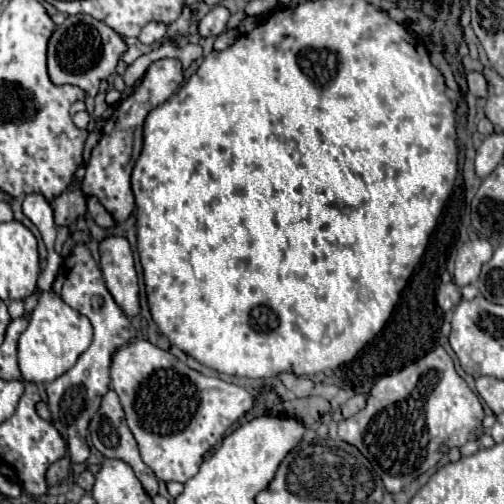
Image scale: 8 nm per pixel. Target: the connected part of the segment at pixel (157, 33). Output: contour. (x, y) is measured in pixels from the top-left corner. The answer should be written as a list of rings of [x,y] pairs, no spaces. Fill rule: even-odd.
[[[147,23],[141,33],[139,33],[139,41],[145,43],[145,45],[153,45],[153,43],[161,43],[167,35],[167,25],[161,25],[161,23]]]

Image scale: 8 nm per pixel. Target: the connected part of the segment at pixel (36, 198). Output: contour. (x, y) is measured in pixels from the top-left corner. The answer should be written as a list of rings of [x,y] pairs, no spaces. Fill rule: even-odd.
[[[31,193],[23,201],[23,213],[37,225],[47,249],[53,249],[57,229],[55,229],[55,217],[53,217],[51,203],[41,193]]]

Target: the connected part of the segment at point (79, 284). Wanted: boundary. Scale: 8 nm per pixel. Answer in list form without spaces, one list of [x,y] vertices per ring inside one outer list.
[[[83,243],[75,245],[73,251],[71,251],[71,255],[63,259],[63,265],[61,265],[61,269],[59,269],[59,273],[55,277],[55,283],[53,283],[53,293],[55,295],[59,293],[57,279],[59,279],[59,285],[61,285],[61,299],[69,307],[73,307],[75,311],[79,311],[85,317],[89,317],[95,333],[93,333],[93,343],[77,359],[75,367],[69,369],[67,373],[63,373],[61,377],[57,377],[53,383],[47,385],[49,411],[51,411],[51,417],[55,421],[55,429],[61,435],[67,435],[67,441],[69,441],[69,457],[59,459],[47,471],[49,485],[57,485],[57,483],[65,481],[67,471],[69,471],[69,461],[71,463],[83,463],[89,457],[89,445],[85,441],[85,437],[87,437],[87,425],[89,425],[89,421],[91,421],[97,405],[101,403],[103,393],[109,387],[111,355],[113,355],[113,351],[119,345],[123,345],[123,343],[127,343],[127,339],[135,337],[135,329],[131,325],[131,319],[115,303],[113,295],[105,287],[105,281],[101,277],[99,265],[91,257],[91,251],[87,249],[87,245],[83,245]]]

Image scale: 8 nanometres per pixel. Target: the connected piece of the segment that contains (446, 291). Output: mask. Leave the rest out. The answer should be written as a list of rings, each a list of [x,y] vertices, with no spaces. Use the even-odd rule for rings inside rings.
[[[443,283],[439,285],[437,289],[437,305],[443,313],[447,313],[449,309],[453,309],[461,299],[461,293],[459,293],[459,287],[455,283]]]

